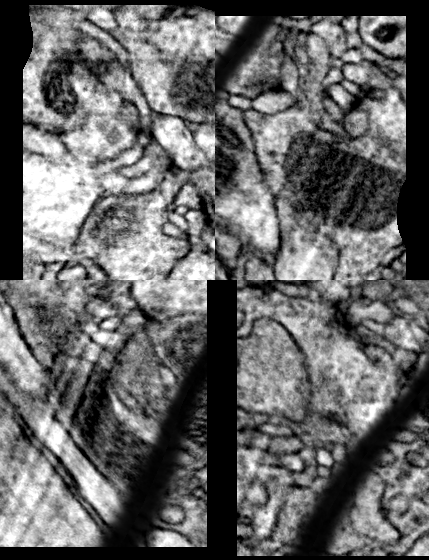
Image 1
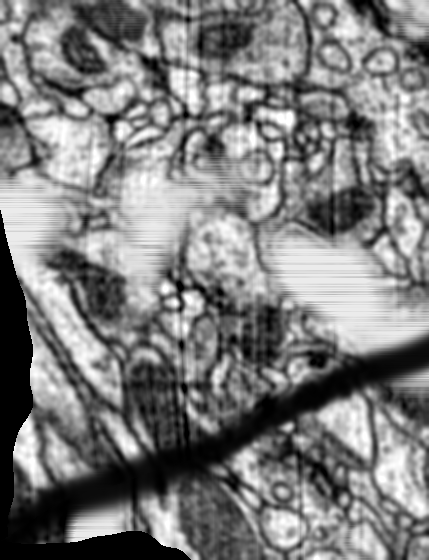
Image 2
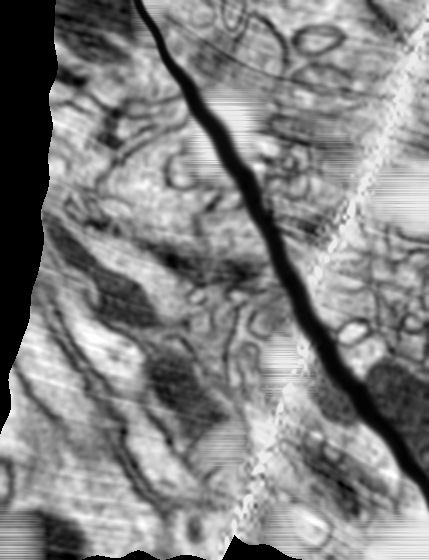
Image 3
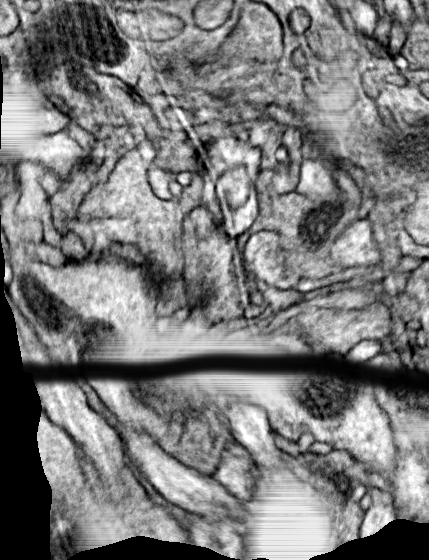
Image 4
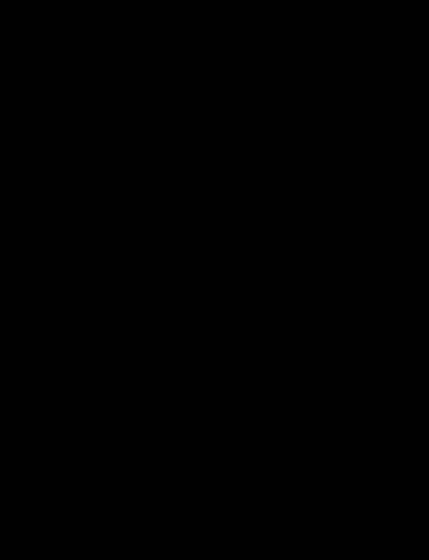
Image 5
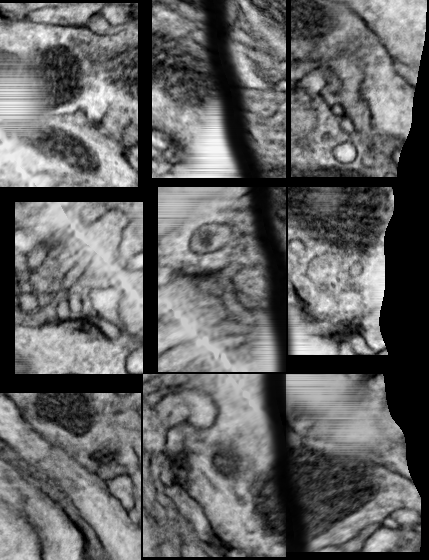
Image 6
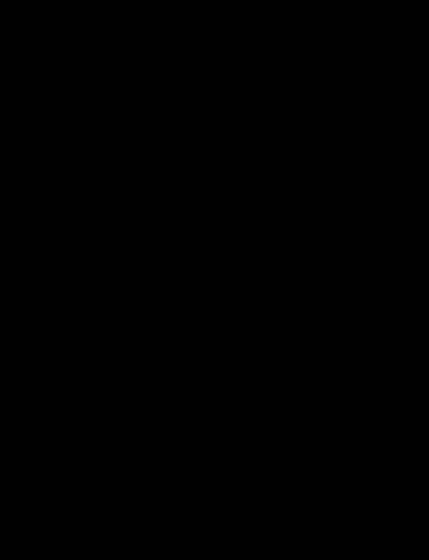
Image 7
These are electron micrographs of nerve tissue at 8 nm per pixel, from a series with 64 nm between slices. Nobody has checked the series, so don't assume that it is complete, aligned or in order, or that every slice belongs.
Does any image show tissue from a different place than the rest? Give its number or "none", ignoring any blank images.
none

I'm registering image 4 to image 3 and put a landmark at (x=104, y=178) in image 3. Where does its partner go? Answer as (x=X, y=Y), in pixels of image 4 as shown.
(x=87, y=200)

